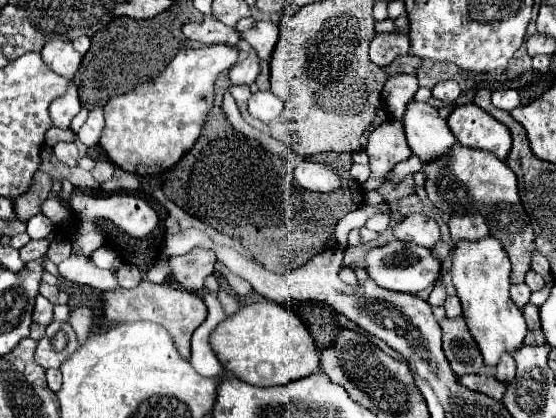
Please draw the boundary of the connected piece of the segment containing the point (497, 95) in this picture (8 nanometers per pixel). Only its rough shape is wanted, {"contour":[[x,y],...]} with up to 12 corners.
{"contour":[[495,90],[493,106],[511,112],[519,102],[517,90]]}

